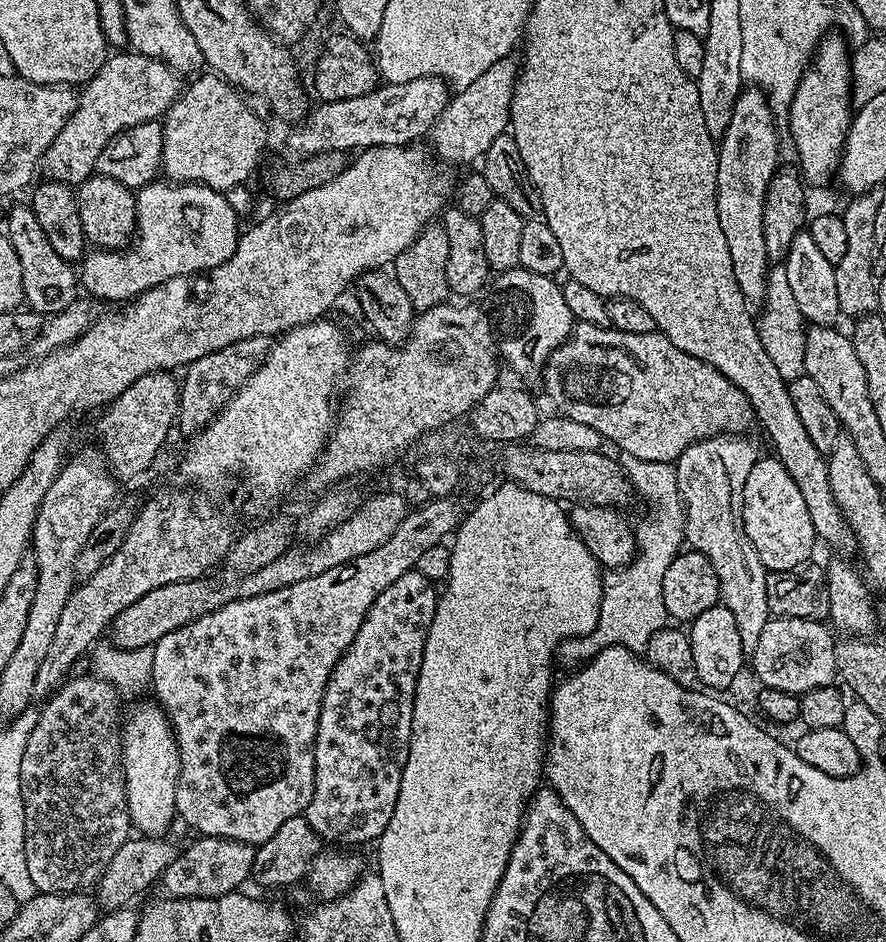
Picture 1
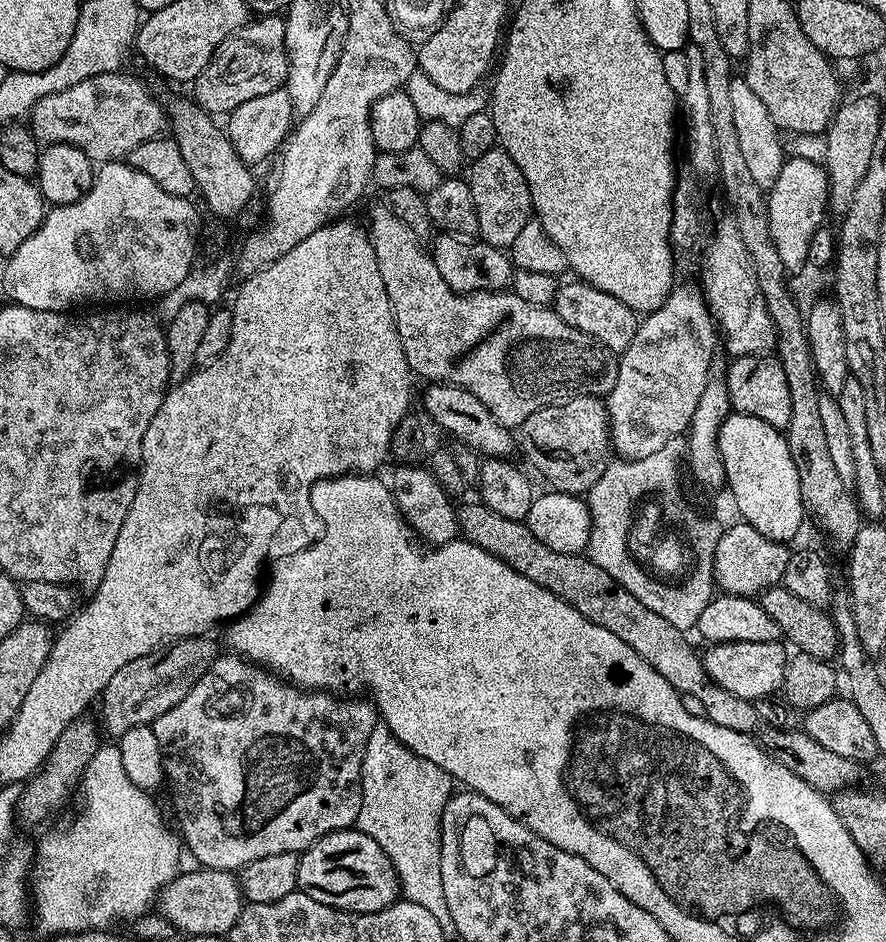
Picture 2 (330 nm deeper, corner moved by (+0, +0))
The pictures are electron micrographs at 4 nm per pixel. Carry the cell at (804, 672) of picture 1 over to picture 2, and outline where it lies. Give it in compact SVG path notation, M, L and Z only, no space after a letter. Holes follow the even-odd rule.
M780 640L770 642L726 642L705 647L704 673L722 690L753 702L772 698L783 689L790 652Z

